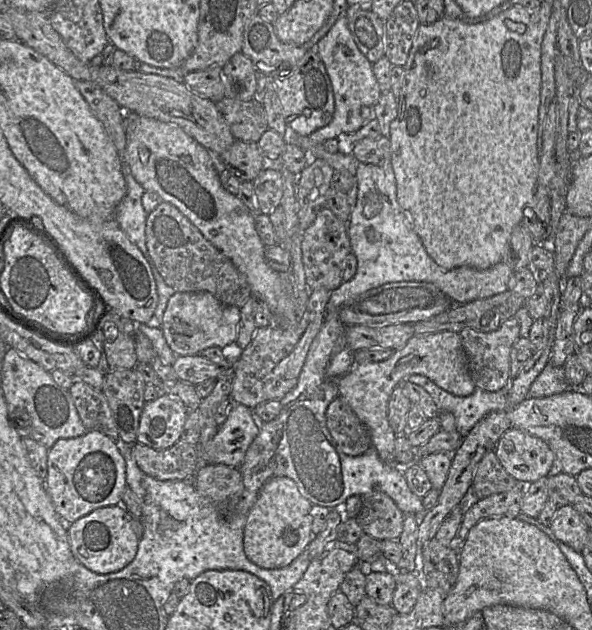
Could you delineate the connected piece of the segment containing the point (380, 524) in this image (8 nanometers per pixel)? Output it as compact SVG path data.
M381 491L360 496L362 509L356 518L364 533L383 540L398 540L404 524L404 514L395 502Z

